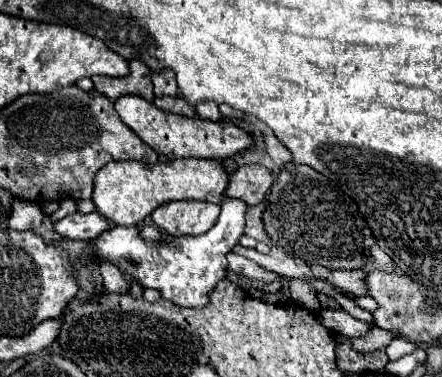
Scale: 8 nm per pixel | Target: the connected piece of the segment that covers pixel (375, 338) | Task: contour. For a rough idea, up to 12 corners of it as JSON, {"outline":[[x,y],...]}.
{"outline":[[371,326],[365,336],[351,338],[357,352],[385,348],[395,334]]}

